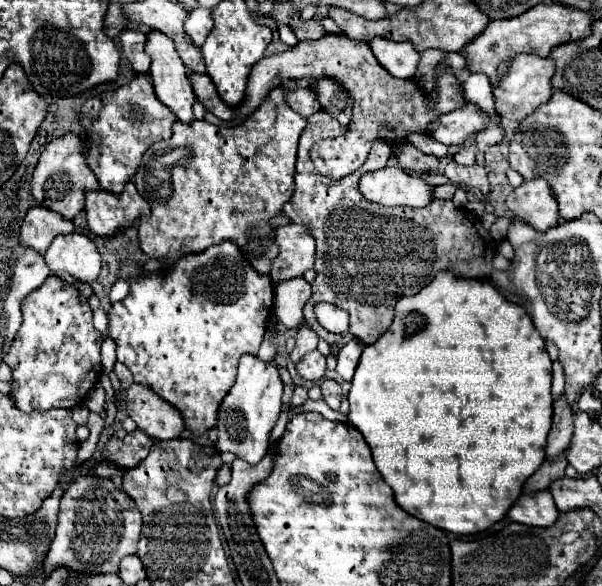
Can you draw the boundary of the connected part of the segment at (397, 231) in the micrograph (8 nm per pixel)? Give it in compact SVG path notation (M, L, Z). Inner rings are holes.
M319 110L307 118L307 126L299 140L295 192L283 206L283 216L293 224L307 226L317 242L315 272L317 278L311 282L313 294L305 304L305 324L313 326L315 334L325 342L341 342L341 334L327 332L313 314L315 302L331 302L337 308L349 312L349 332L363 344L373 344L393 320L393 306L401 296L417 294L429 284L437 272L453 270L463 278L487 280L493 268L493 256L497 254L497 242L481 226L481 220L463 208L455 208L451 200L431 200L431 206L409 208L409 206L379 206L365 200L357 188L359 176L387 166L391 158L391 146L375 142L365 164L351 176L341 180L329 180L321 176L309 156L309 148L323 140L343 134L341 126L331 114Z

